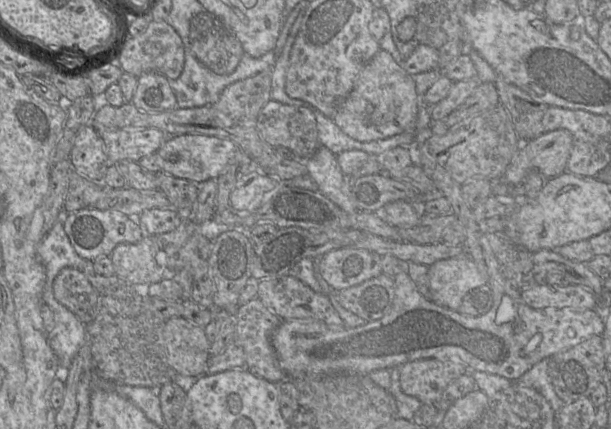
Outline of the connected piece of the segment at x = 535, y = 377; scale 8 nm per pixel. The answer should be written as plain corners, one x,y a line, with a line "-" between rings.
544,358
512,382
537,390
548,401
553,411
559,413
565,403
554,390
551,378
548,375
548,363
549,358

